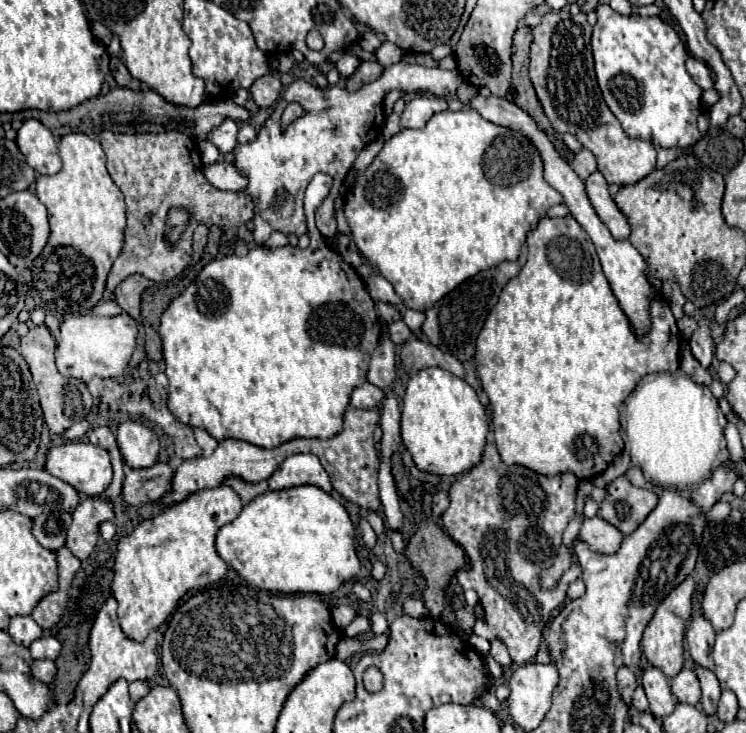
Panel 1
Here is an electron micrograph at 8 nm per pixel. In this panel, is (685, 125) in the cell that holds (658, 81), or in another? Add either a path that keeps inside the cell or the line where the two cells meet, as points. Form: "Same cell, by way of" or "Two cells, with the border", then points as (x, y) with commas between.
Same cell, by way of (670, 117)

